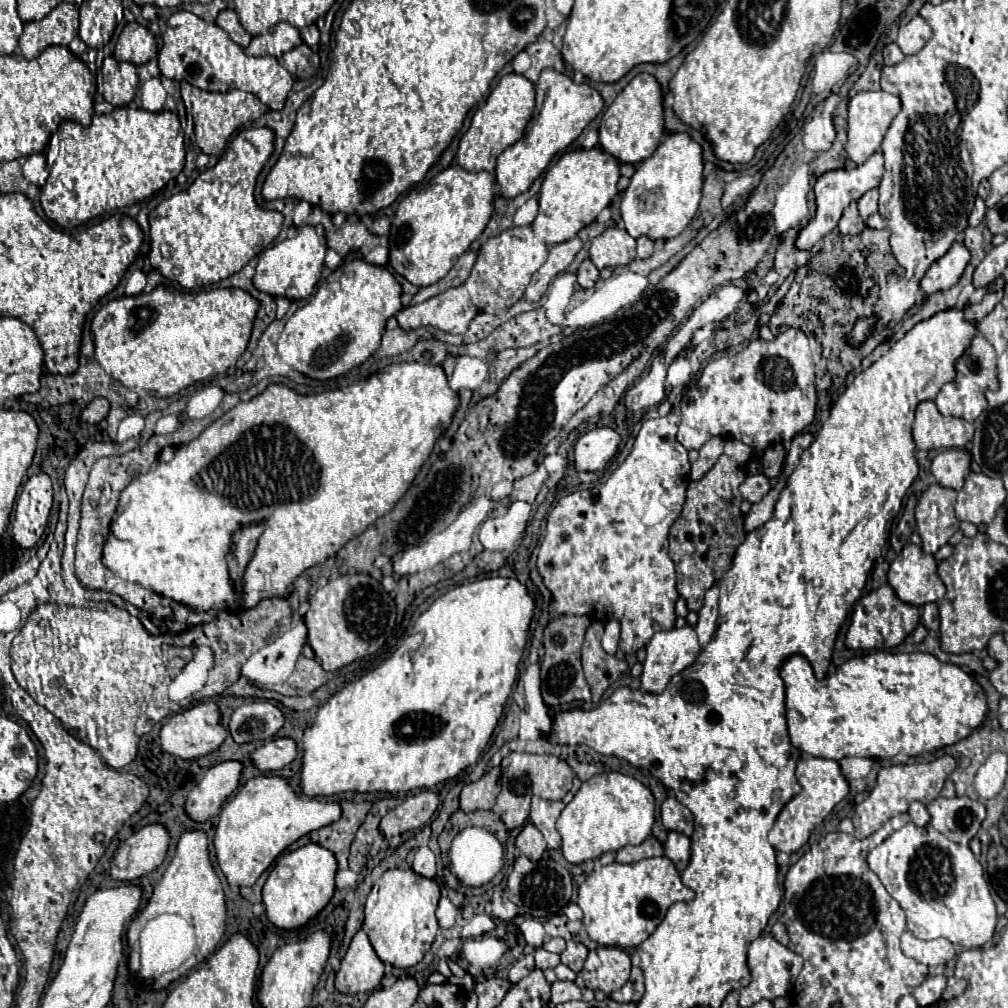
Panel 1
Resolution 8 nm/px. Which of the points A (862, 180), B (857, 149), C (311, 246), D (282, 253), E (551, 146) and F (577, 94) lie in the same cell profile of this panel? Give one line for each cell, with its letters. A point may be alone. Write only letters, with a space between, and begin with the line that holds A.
A
B
C D
E F

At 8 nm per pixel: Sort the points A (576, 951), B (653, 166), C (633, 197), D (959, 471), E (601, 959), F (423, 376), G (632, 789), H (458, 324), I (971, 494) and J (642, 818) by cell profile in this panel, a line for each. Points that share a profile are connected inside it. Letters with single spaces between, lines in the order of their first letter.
A
B C
D
E
F
G J
H
I

